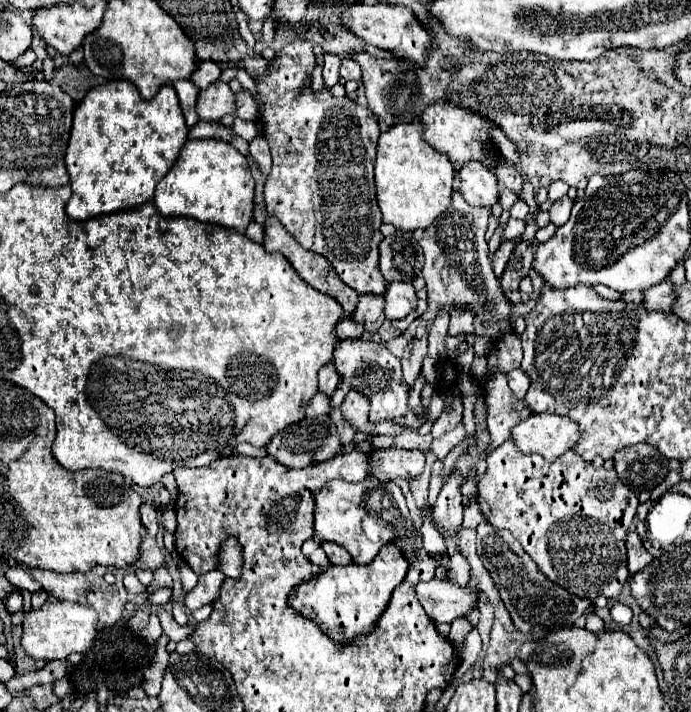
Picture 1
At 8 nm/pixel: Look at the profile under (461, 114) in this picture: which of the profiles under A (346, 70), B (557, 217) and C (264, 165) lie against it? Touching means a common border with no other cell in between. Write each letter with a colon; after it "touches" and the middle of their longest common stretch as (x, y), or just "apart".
A: apart
B: apart
C: apart

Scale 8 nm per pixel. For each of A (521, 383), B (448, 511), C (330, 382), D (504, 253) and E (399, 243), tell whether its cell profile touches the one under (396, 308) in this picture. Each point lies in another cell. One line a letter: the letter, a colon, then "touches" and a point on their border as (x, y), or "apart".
A: apart
B: apart
C: apart
D: apart
E: touches (399, 281)

